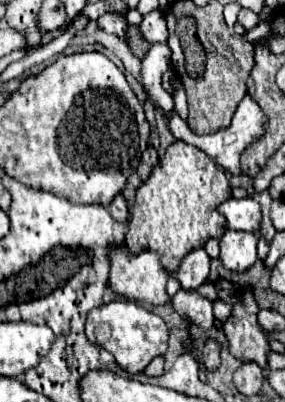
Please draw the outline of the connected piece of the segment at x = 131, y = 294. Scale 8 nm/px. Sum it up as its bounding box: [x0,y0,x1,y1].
[110,247,170,305]

